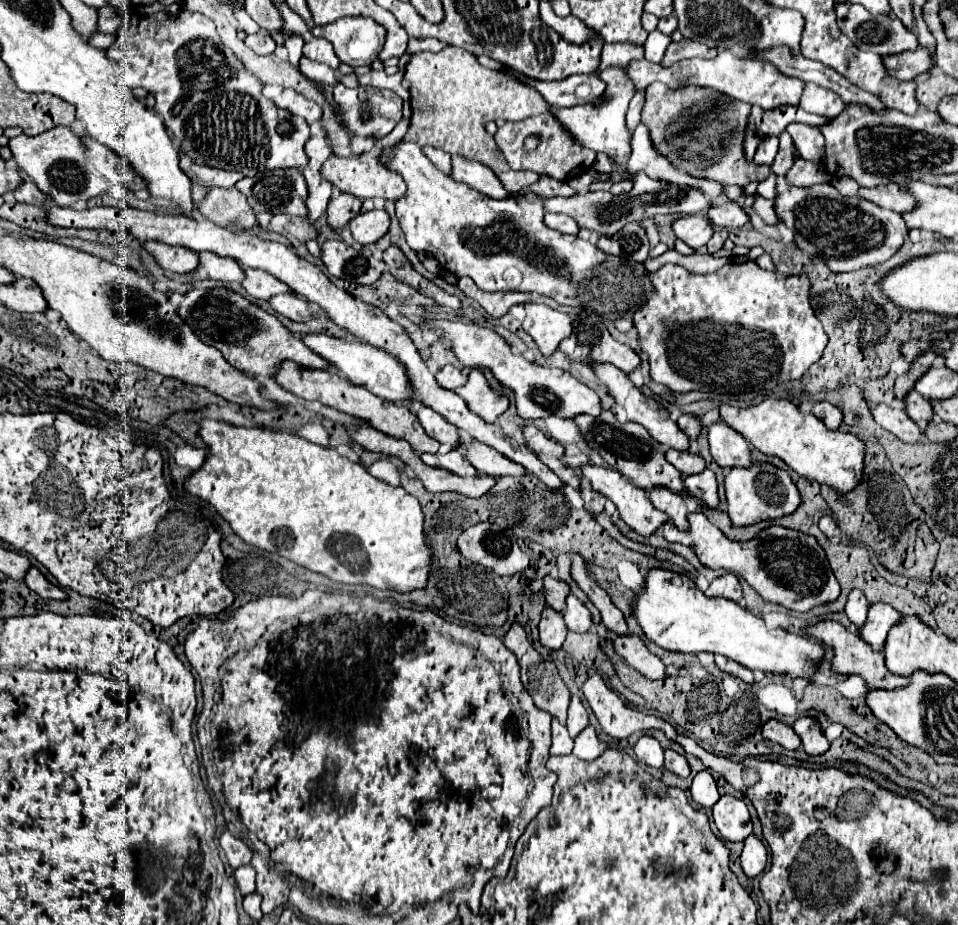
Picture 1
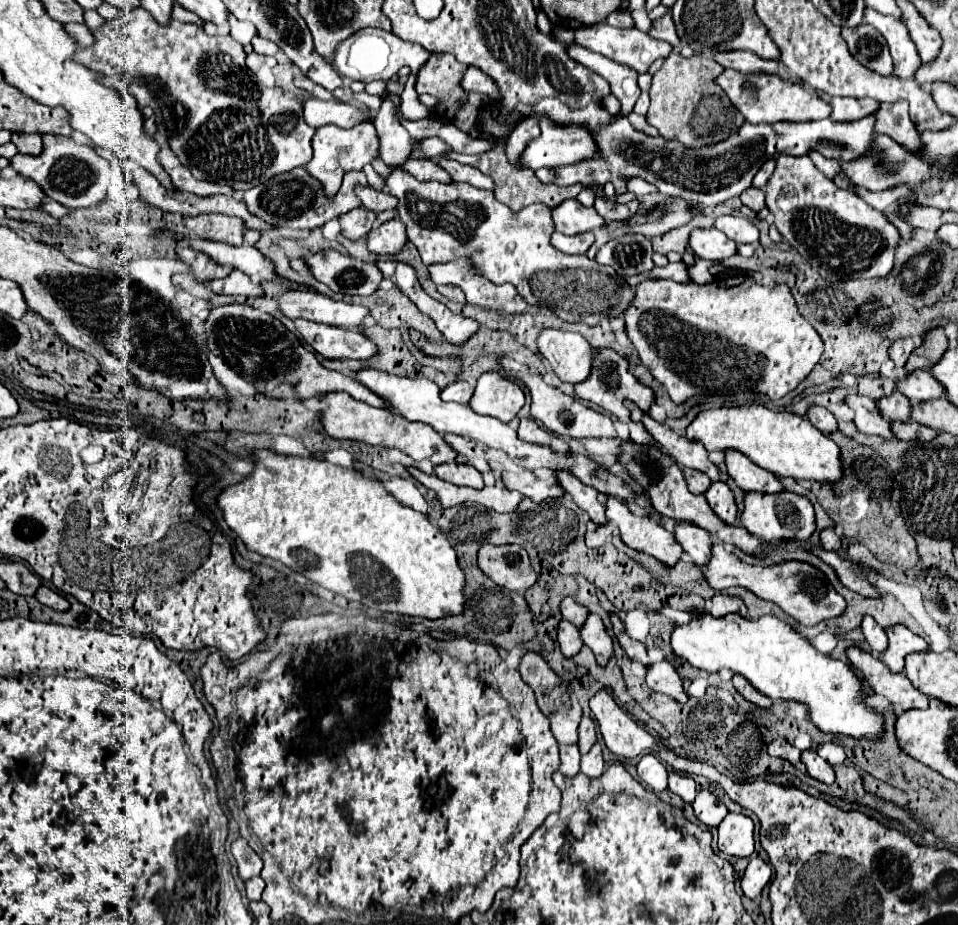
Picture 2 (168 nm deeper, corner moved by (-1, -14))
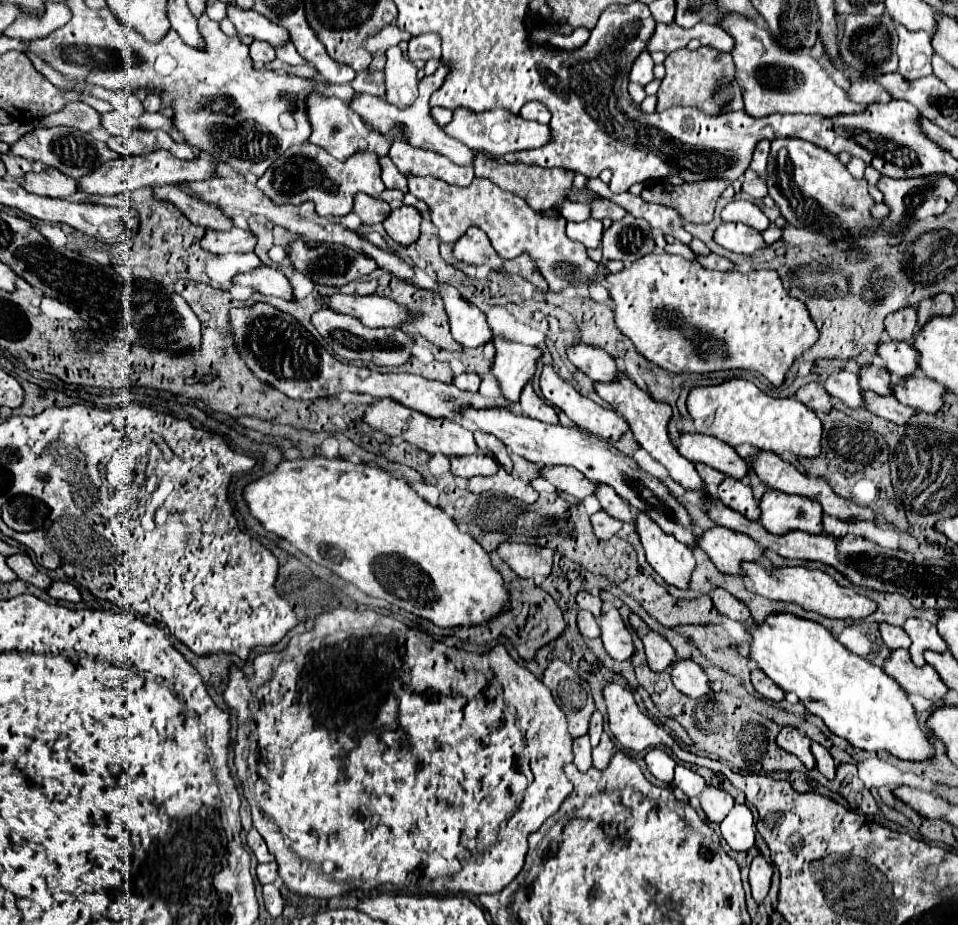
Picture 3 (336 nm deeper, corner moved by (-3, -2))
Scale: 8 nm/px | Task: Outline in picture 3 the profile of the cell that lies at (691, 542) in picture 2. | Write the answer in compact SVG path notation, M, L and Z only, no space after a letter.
M717 526L707 530L701 540L701 548L707 552L711 562L723 572L731 576L743 576L741 564L743 562L757 562L765 566L767 570L773 570L775 566L765 556L765 550L755 544L749 536L733 532L729 528Z

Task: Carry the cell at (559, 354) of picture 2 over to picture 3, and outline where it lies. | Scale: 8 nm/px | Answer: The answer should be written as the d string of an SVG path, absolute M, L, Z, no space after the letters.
M577 344L569 348L567 354L569 354L569 360L593 382L613 382L615 374L619 374L615 360L601 348L595 348L589 344Z

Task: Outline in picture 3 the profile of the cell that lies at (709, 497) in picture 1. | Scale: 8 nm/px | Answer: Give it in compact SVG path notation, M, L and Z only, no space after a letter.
M727 476L721 482L717 494L719 494L719 500L727 508L731 508L735 512L741 512L749 520L759 518L759 504L753 498L753 492L751 492L751 486L749 486L747 480L735 480L735 478Z

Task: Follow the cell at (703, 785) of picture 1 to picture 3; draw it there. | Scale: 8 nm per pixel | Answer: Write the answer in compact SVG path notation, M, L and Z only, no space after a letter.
M705 788L699 800L709 822L723 822L733 808L733 798L721 788Z

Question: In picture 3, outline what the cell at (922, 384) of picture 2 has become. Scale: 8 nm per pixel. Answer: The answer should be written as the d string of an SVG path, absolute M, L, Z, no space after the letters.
M879 342L877 356L885 362L885 368L897 376L905 378L917 372L917 350L907 342Z

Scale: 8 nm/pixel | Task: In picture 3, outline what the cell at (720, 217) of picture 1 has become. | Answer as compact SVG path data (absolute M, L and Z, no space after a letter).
M733 200L729 202L723 212L721 212L723 222L743 222L755 230L765 230L771 222L769 218L763 214L763 210L749 200Z

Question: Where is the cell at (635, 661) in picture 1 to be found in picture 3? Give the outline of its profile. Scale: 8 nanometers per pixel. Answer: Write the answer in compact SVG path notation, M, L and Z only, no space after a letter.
M691 660L675 662L671 666L671 678L673 678L673 684L677 686L677 690L687 694L689 698L699 698L699 696L705 696L711 692L709 678L697 662L691 662Z

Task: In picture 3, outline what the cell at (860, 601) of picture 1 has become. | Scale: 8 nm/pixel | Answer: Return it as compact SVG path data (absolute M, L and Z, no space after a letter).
M879 624L879 630L881 630L881 636L883 636L883 642L891 650L911 646L911 638L907 636L907 632L903 628L897 628L897 626L891 626L891 624Z

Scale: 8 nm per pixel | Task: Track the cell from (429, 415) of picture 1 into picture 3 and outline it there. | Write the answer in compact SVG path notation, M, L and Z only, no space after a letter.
M475 432L475 442L477 442L477 446L479 446L483 452L489 452L491 456L495 456L495 460L497 460L507 472L513 470L513 460L511 460L507 448L505 448L495 436L483 434L483 432Z

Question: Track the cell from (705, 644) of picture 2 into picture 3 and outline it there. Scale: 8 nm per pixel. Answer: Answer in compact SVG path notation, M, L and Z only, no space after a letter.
M771 614L761 626L749 628L753 642L751 642L751 660L785 692L795 692L799 700L805 704L805 708L819 716L825 726L839 738L845 738L851 746L877 752L887 750L893 756L909 762L925 762L935 756L933 744L929 740L929 734L919 726L917 710L913 708L909 696L903 692L903 688L885 674L883 668L871 664L869 660L849 652L825 626L803 620L791 614Z

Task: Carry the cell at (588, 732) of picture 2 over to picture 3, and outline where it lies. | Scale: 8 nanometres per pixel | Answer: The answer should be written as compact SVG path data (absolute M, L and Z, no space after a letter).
M595 712L591 718L591 728L589 728L589 738L591 738L591 746L597 746L603 734L603 716L601 712Z

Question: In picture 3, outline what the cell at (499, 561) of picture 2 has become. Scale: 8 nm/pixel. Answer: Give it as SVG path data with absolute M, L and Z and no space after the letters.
M503 542L499 546L499 556L509 564L509 568L521 578L545 578L553 568L553 550L529 544Z

